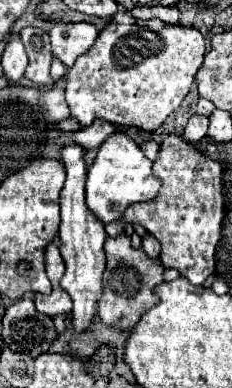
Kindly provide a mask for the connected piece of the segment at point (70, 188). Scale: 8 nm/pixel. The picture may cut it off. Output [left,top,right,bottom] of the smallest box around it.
[59,146,107,334]

